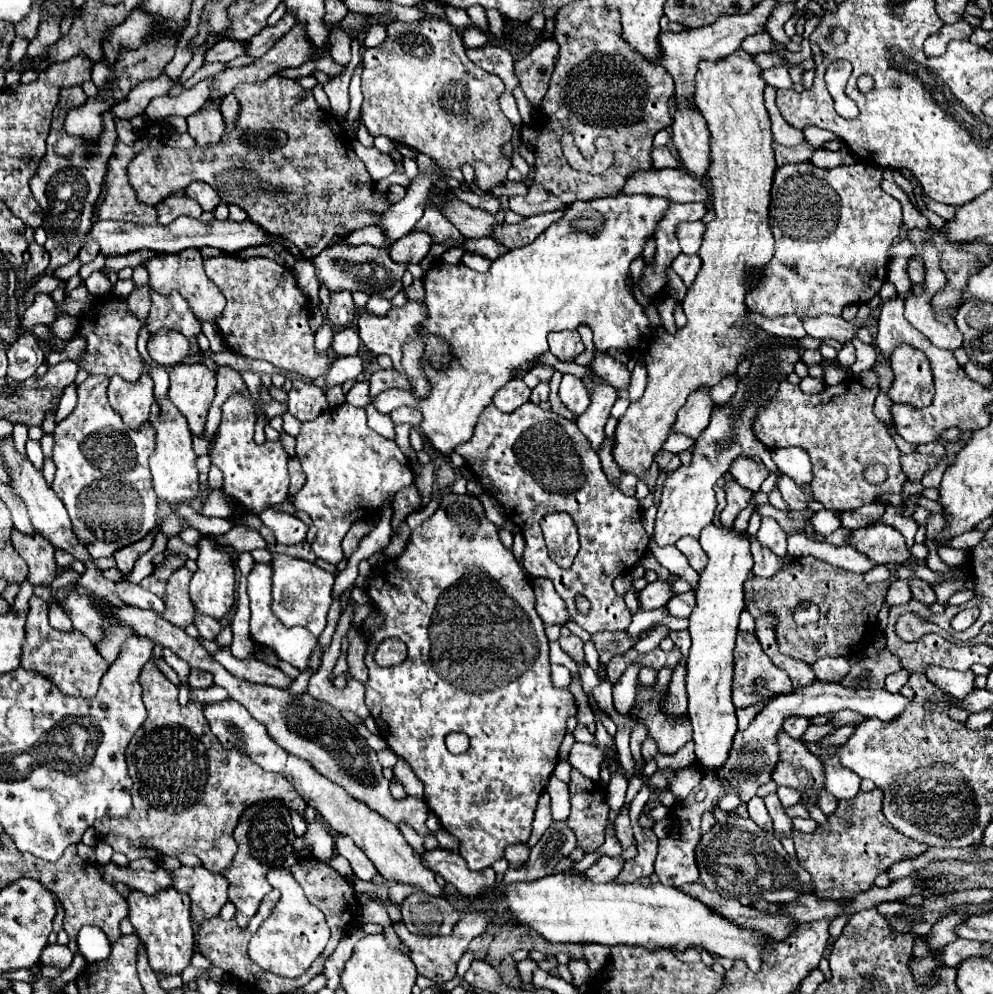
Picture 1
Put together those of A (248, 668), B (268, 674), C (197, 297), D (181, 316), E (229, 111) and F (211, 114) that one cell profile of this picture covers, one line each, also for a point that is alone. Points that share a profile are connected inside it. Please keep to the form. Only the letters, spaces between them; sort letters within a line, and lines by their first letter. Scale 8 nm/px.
A B
C
D
E
F

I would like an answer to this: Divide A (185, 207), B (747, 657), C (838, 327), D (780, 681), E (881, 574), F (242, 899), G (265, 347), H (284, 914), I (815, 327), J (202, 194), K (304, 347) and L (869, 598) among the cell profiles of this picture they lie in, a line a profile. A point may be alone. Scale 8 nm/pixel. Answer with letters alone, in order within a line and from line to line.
A
B D
C I
E
F
G K
H
J
L

